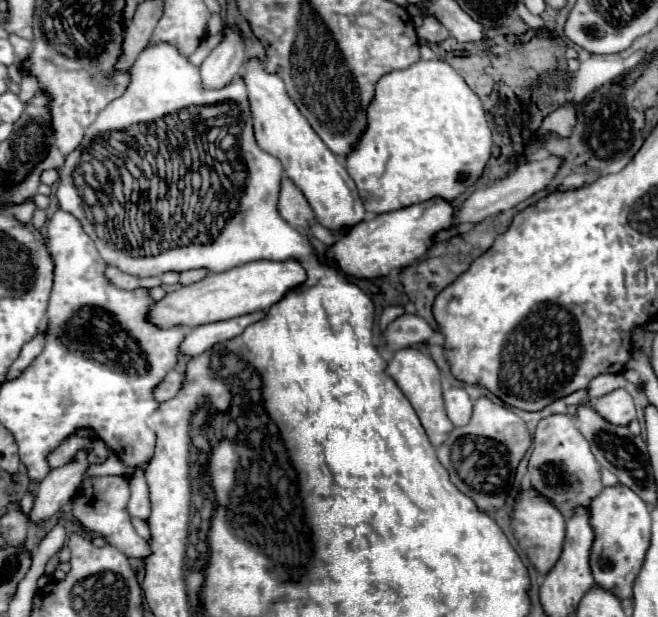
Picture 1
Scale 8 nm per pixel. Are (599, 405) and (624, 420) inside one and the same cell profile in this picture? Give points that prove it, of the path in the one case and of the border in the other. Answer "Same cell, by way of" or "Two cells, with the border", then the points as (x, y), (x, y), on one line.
Same cell, by way of (612, 409)

